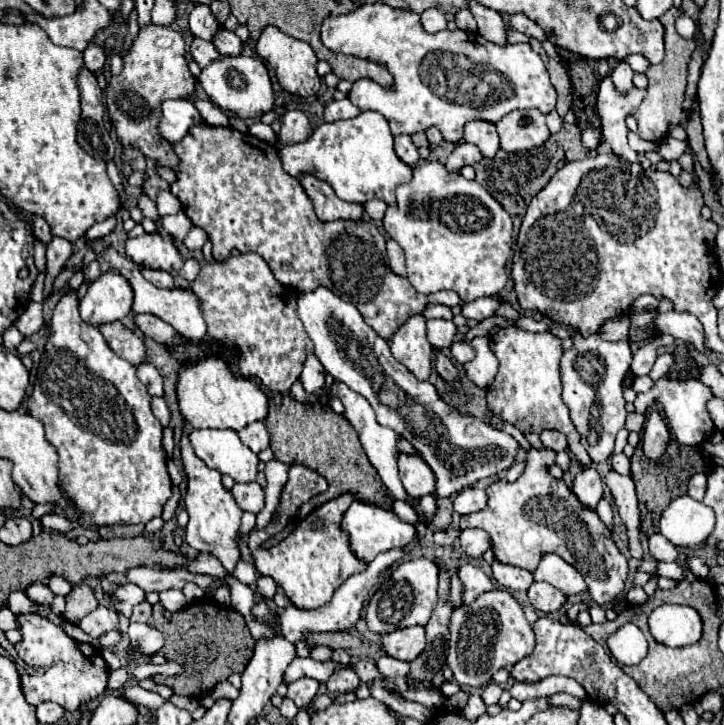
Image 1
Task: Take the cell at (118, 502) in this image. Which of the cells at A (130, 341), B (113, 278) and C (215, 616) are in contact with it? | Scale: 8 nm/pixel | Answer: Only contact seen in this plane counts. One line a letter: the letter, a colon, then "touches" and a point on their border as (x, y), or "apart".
A: touches (113, 350)
B: touches (82, 317)
C: apart

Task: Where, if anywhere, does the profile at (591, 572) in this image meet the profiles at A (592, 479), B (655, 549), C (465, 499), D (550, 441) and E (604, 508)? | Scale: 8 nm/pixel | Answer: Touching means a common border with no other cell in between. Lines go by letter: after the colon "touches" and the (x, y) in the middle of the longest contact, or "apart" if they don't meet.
A: touches (582, 502)
B: apart
C: touches (483, 508)
D: touches (549, 448)
E: touches (602, 520)

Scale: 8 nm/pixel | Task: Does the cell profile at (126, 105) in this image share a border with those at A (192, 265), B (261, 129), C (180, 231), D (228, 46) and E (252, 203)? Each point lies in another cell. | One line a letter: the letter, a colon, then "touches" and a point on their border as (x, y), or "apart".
A: apart
B: apart
C: apart
D: apart
E: touches (174, 154)

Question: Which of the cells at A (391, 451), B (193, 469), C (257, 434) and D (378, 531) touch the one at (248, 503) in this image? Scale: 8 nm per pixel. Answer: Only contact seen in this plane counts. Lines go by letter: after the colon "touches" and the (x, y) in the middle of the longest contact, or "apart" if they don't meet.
A: apart
B: touches (236, 501)
C: apart
D: apart

